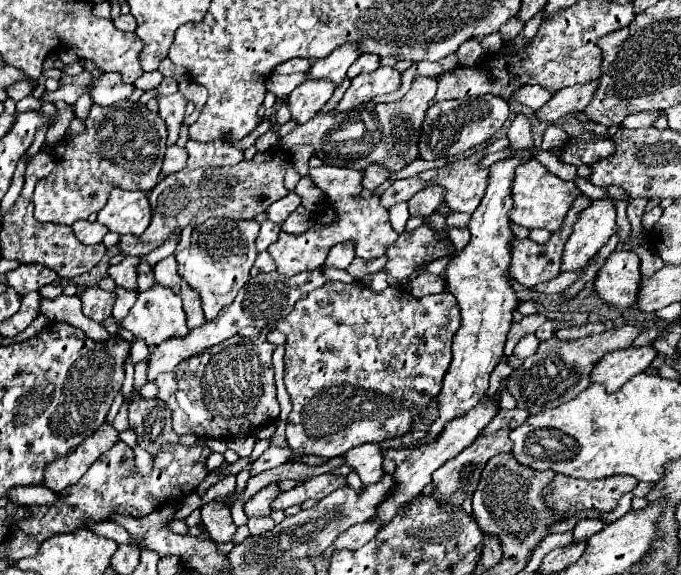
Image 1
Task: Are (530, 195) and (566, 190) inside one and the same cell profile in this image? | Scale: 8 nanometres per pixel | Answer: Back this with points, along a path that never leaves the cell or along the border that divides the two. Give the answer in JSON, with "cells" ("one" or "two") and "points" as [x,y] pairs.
{"cells":"one","points":[[548,191]]}

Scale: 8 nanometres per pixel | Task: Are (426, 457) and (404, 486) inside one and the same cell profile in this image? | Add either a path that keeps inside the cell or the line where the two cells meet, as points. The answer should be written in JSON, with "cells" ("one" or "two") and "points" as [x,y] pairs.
{"cells":"one","points":[[414,481]]}

